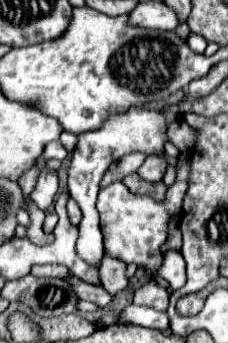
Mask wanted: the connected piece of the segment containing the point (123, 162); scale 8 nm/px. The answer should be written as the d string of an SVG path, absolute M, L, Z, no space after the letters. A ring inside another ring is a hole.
M128 154L128 156L120 158L120 160L114 162L114 164L110 166L110 170L104 174L102 186L108 186L108 184L112 184L112 180L116 182L116 180L122 180L124 176L128 176L128 174L134 174L134 172L142 166L142 162L144 162L144 156L142 156L142 154Z

